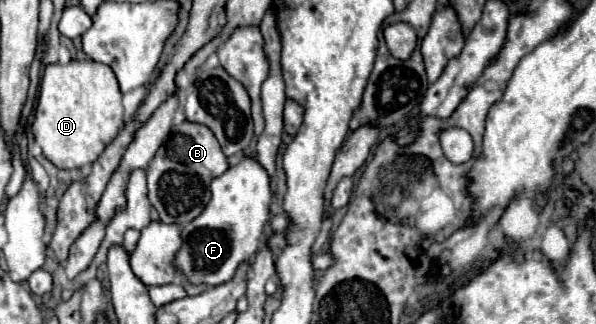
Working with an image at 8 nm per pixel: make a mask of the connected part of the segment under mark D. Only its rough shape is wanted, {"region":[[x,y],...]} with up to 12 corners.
{"region":[[46,65],[32,135],[58,169],[124,125],[114,73]]}

